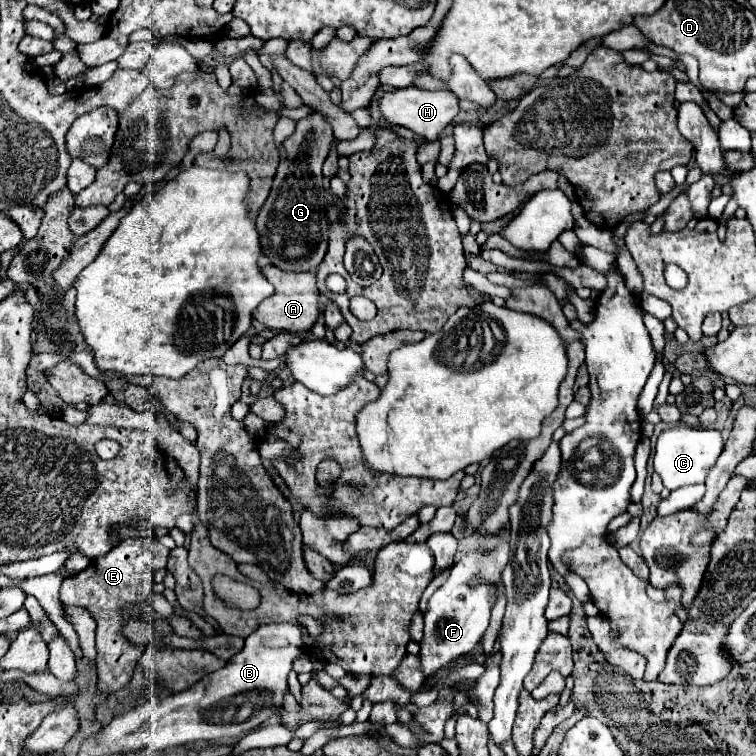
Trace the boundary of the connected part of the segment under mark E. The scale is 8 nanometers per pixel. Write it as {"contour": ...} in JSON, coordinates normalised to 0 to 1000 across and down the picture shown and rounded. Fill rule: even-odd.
{"contour":[[[171,712],[152,722],[139,735],[120,741],[120,746],[99,759],[97,765],[83,767],[81,794],[83,799],[115,802],[120,815],[128,823],[128,913],[134,918],[144,918],[149,913],[165,910],[176,894],[181,873],[187,870],[187,857],[171,852],[160,841],[160,828],[165,817],[160,815],[163,799],[192,796],[194,788],[202,784],[202,712]]]}

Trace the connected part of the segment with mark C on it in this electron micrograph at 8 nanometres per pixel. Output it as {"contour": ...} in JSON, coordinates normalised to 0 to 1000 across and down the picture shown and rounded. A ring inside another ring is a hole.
{"contour":[[[893,563],[882,566],[872,574],[866,587],[866,603],[864,616],[866,624],[874,630],[880,646],[896,648],[909,640],[930,640],[938,622],[946,616],[954,595],[956,595],[956,574],[951,569],[930,569],[930,566],[909,566],[909,563]]]}

